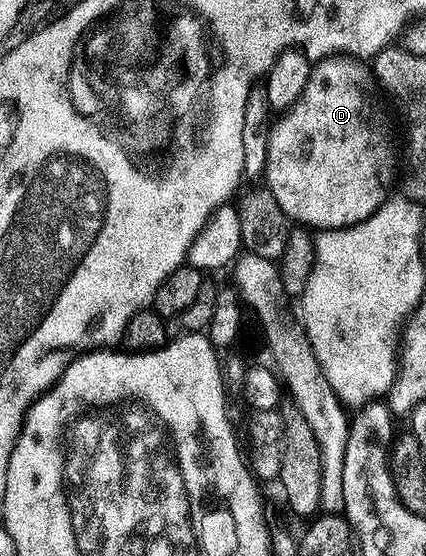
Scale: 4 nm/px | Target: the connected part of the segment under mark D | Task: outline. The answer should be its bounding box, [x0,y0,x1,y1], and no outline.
[265,56,397,230]

